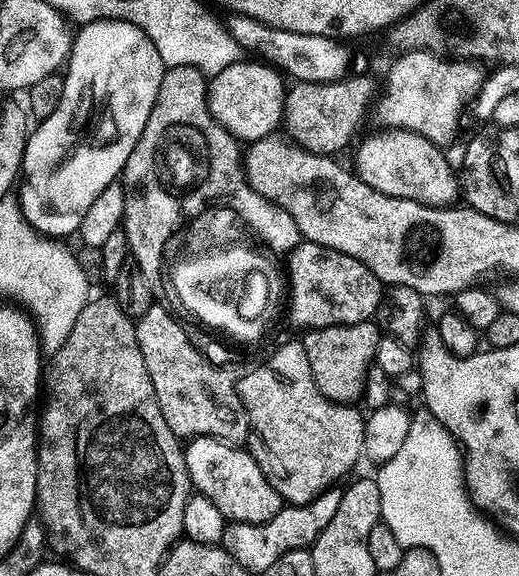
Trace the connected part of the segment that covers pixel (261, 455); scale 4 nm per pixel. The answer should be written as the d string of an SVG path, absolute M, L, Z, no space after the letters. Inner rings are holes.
M299 341L293 343L285 343L273 356L269 359L269 367L257 367L254 371L243 374L237 381L237 392L245 406L245 412L249 418L249 430L251 432L247 440L247 450L253 454L255 461L263 469L263 477L267 477L267 481L271 481L271 485L280 493L282 500L286 504L296 505L298 503L309 503L315 497L322 495L325 490L331 486L340 484L341 478L352 469L363 455L363 437L365 436L366 416L360 415L356 410L356 406L348 403L336 403L327 397L323 397L323 393L319 393L319 385L315 385L315 377L311 377L311 365L307 362L307 349L303 349L303 345Z

